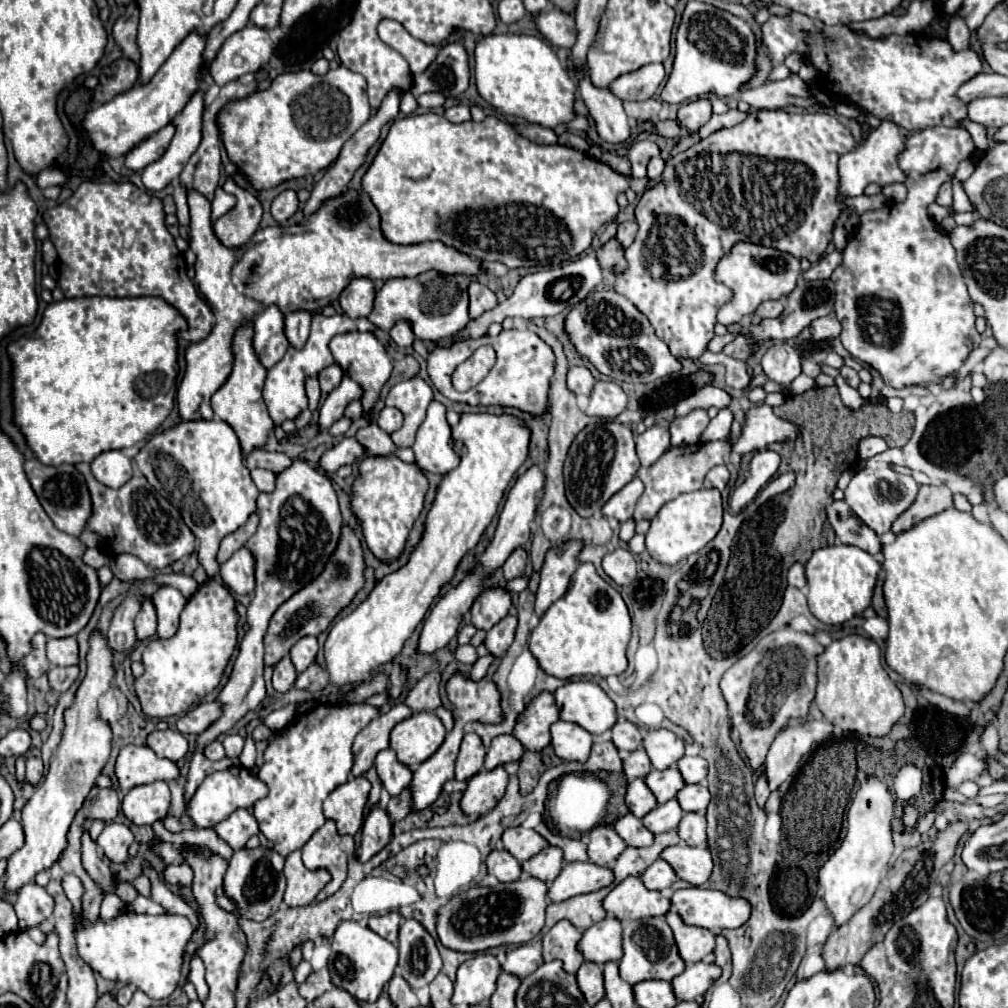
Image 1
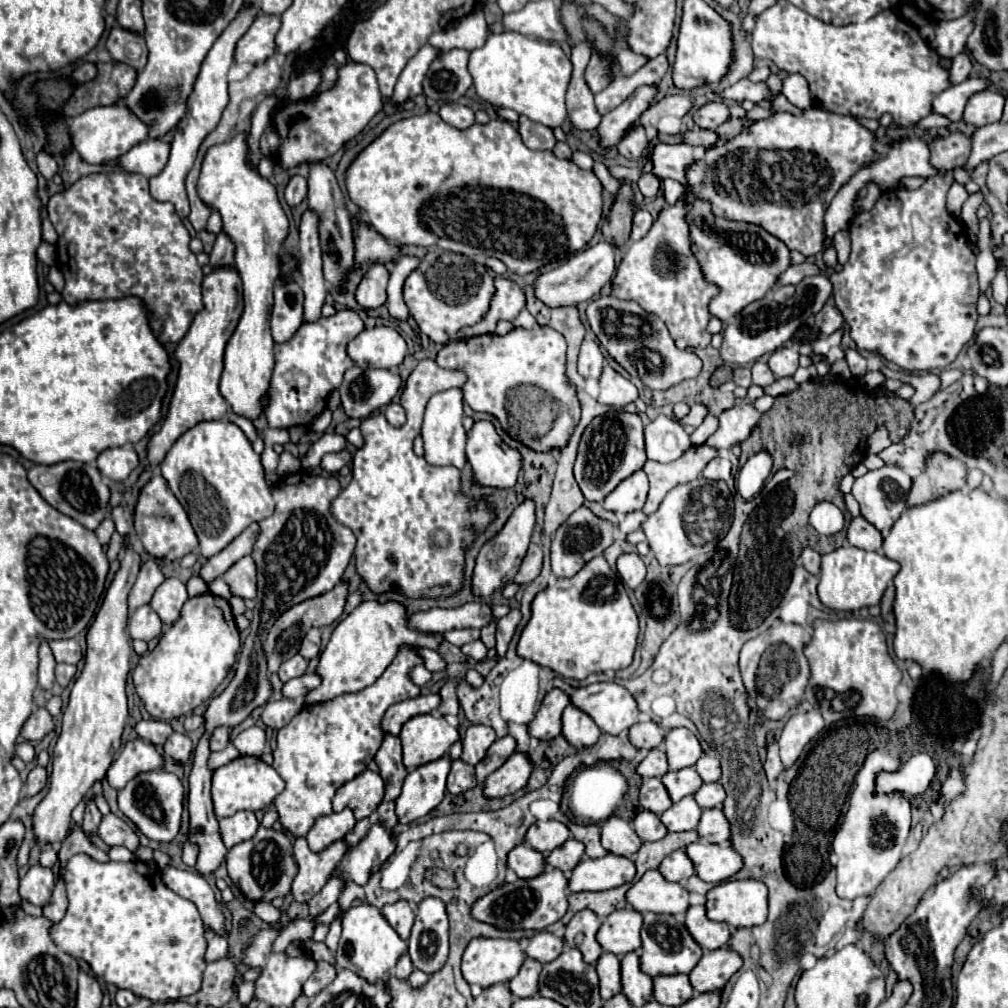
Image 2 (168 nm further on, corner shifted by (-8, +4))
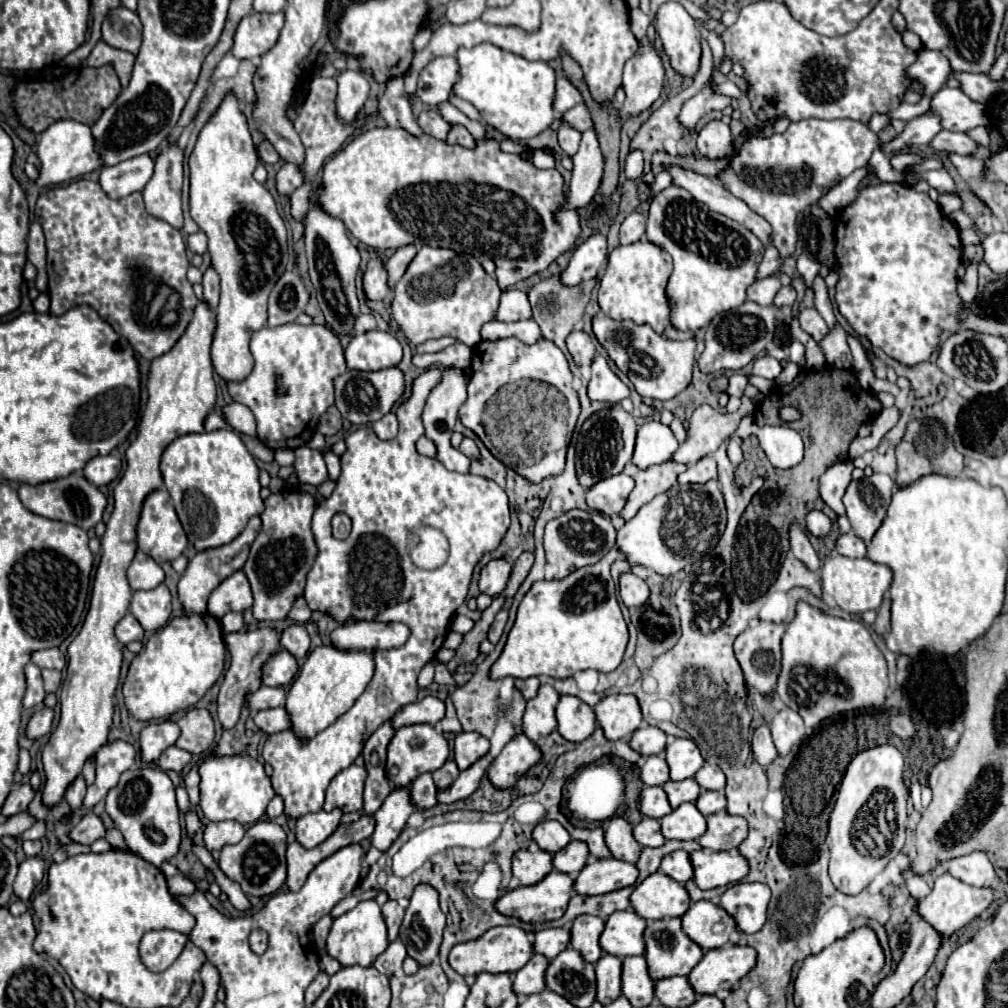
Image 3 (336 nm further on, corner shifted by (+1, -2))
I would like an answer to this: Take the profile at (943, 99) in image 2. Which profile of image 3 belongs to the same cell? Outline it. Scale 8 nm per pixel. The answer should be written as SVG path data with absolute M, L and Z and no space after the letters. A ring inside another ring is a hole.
M924 113L924 115L908 121L906 127L904 127L904 131L898 133L894 139L890 139L890 141L882 147L882 151L884 151L886 155L894 155L894 153L904 151L904 149L910 147L910 145L926 145L926 143L930 143L930 139L932 139L940 129L942 129L942 127L940 127L940 119L936 119L936 115Z

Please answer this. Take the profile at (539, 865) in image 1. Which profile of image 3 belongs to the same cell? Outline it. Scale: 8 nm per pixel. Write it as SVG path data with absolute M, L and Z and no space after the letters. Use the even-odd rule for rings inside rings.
M570 841L568 847L554 853L554 867L562 873L576 875L588 863L588 845L584 841Z

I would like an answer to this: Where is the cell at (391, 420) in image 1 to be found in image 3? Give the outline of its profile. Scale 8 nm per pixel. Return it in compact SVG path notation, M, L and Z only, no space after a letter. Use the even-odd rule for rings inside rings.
M388 413L380 421L376 421L372 429L380 439L394 439L398 435L398 419L394 413Z

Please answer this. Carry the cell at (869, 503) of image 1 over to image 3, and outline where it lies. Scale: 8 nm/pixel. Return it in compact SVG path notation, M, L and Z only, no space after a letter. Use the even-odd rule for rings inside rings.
M874 473L862 481L850 481L844 493L846 517L852 523L854 533L868 545L876 529L884 519L884 511L892 497L892 479L888 475Z

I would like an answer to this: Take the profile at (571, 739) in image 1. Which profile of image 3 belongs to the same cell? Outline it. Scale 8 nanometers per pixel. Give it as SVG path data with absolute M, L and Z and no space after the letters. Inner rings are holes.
M572 695L560 697L560 703L556 707L556 719L558 719L558 733L572 743L588 739L588 735L592 735L592 731L596 729L594 709L582 699Z

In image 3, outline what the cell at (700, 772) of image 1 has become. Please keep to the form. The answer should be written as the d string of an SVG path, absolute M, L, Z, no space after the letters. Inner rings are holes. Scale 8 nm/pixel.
M706 763L694 777L698 781L698 785L702 789L710 789L710 791L722 791L726 787L726 775L722 773L722 769L718 765L710 765Z

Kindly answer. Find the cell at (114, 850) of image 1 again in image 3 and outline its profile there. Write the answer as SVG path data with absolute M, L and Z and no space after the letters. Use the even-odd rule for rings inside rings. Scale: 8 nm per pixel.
M88 813L84 815L70 831L70 839L74 843L82 843L82 845L92 845L96 839L104 837L106 833L106 827L104 823L100 821L100 817L96 817L94 813Z

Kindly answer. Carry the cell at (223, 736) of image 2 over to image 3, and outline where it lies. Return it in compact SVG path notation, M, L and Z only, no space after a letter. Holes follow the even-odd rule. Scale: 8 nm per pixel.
M188 709L178 721L180 737L176 741L176 747L200 755L204 753L212 741L214 741L214 719L208 709Z

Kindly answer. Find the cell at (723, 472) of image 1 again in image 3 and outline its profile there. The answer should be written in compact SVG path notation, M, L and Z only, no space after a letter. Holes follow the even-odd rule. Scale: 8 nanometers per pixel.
M710 455L702 457L694 465L688 465L688 469L678 475L678 483L682 483L682 485L688 485L688 483L706 483L710 479L716 479L716 461Z

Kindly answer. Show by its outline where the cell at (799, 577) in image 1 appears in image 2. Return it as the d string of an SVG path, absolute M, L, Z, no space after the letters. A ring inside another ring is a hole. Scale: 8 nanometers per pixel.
M803 549L803 553L801 553L801 563L803 563L803 567L811 573L811 575L819 575L819 563L821 563L821 555L817 553L817 551L813 551L813 549Z

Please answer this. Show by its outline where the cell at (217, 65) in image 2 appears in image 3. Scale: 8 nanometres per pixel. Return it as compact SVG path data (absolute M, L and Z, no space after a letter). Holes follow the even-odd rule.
M168 145L156 159L156 169L152 179L146 183L142 195L146 203L146 211L170 223L176 229L182 229L182 161L184 153L176 145Z

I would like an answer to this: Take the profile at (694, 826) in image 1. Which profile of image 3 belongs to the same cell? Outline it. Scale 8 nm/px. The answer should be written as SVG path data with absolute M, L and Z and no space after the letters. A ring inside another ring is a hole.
M716 813L708 817L708 831L698 839L698 843L712 851L736 849L748 835L748 823L744 817Z

